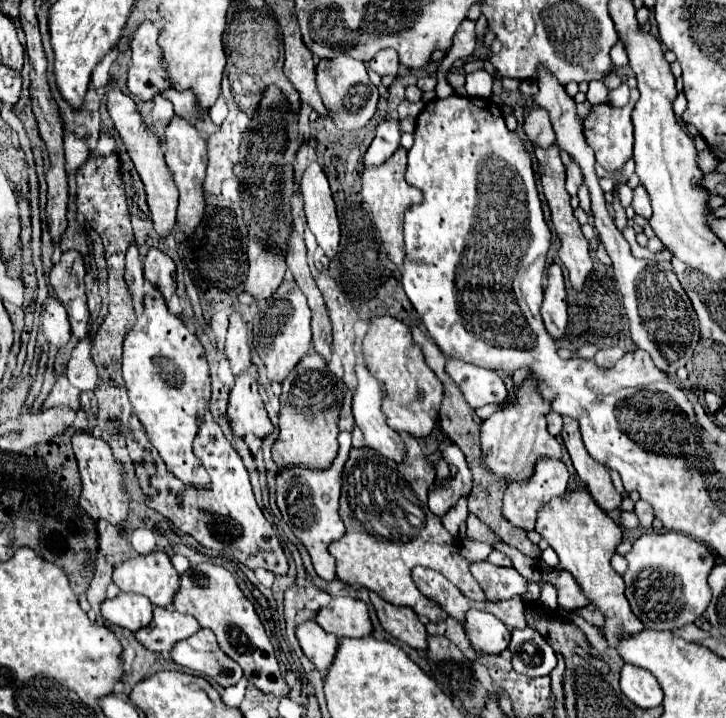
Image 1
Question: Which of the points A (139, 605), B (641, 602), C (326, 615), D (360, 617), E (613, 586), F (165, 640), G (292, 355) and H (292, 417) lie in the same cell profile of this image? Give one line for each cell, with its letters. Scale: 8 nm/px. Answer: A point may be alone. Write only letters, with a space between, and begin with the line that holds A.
A
B
C D
E
F
G
H

